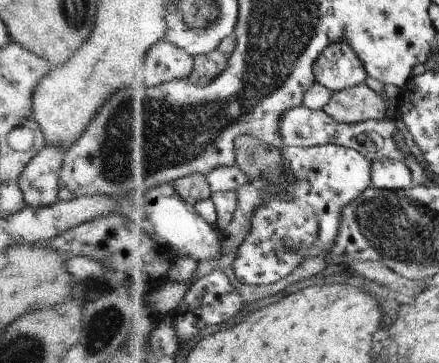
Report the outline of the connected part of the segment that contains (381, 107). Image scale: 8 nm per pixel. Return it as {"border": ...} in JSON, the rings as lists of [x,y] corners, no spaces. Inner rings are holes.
{"border":[[[367,82],[335,92],[325,111],[339,123],[354,124],[381,121],[387,113],[387,103]]]}

